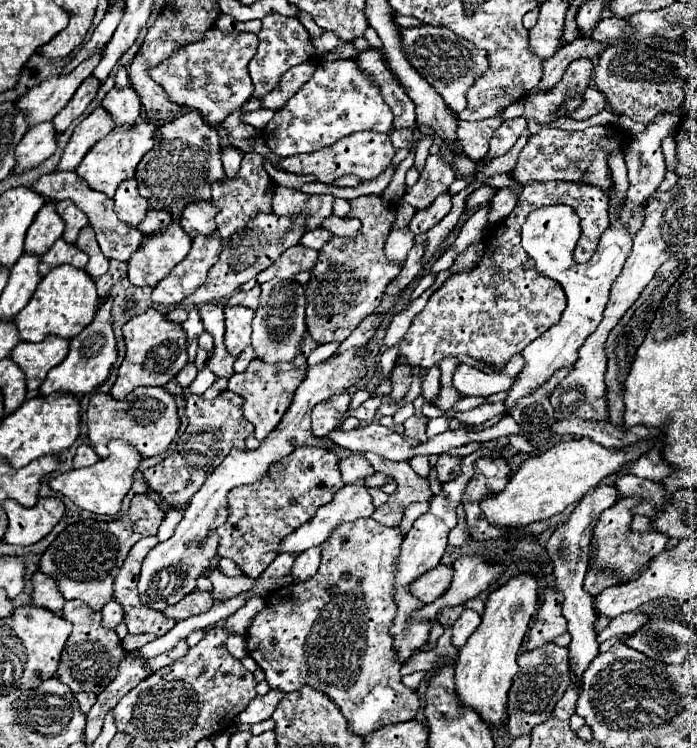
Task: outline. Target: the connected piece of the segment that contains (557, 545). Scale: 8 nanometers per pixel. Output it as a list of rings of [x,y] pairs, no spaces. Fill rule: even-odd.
[[[600,484],[594,490],[588,492],[586,498],[582,498],[574,510],[568,514],[568,518],[558,524],[552,538],[548,540],[546,548],[554,564],[554,590],[564,596],[562,602],[562,614],[568,620],[568,632],[572,634],[572,642],[568,646],[570,650],[570,676],[572,684],[578,688],[582,682],[584,670],[590,666],[590,662],[598,656],[598,642],[596,642],[596,612],[592,606],[592,596],[584,590],[584,576],[588,566],[584,566],[584,546],[588,546],[588,538],[592,538],[592,526],[596,526],[596,518],[616,504],[616,488]]]

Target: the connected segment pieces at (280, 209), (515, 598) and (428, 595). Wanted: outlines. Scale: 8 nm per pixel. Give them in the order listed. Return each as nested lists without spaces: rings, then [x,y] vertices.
[[[282,186],[276,188],[274,200],[272,200],[276,216],[302,214],[306,218],[306,230],[316,230],[324,222],[324,218],[332,216],[332,204],[334,204],[334,196],[312,196],[312,194],[304,194],[300,190],[288,190],[288,188],[282,188]]]
[[[520,572],[512,576],[498,590],[490,592],[480,626],[458,650],[454,678],[456,678],[456,692],[462,698],[460,702],[464,706],[478,710],[488,724],[498,726],[506,722],[506,694],[514,674],[518,672],[516,656],[528,630],[528,622],[536,612],[536,606],[538,606],[538,578],[530,572]]]
[[[438,564],[436,568],[418,576],[412,582],[410,592],[412,592],[412,596],[420,598],[420,602],[432,602],[432,598],[438,598],[440,594],[444,594],[450,580],[452,580],[452,568]]]

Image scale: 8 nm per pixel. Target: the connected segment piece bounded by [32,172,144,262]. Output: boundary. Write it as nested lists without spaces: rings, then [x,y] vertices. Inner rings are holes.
[[[48,172],[48,174],[42,174],[38,180],[32,182],[32,188],[40,194],[44,194],[46,198],[54,198],[54,200],[64,200],[64,198],[70,198],[76,206],[80,206],[80,210],[86,212],[88,220],[90,220],[90,226],[94,228],[96,232],[96,238],[98,238],[98,244],[104,252],[106,258],[114,258],[114,260],[122,260],[122,262],[128,262],[130,256],[142,246],[142,240],[144,240],[144,234],[136,228],[132,230],[132,226],[124,226],[124,222],[120,222],[116,218],[116,212],[114,212],[114,200],[108,198],[106,194],[102,192],[96,192],[92,188],[88,188],[88,184],[76,174],[76,172]]]

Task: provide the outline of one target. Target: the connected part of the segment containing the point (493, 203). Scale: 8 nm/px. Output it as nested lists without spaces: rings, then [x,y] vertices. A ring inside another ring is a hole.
[[[500,188],[498,194],[488,202],[488,206],[490,206],[488,208],[488,222],[494,224],[494,222],[504,220],[510,214],[510,210],[516,206],[516,202],[518,202],[518,198],[512,188]]]

